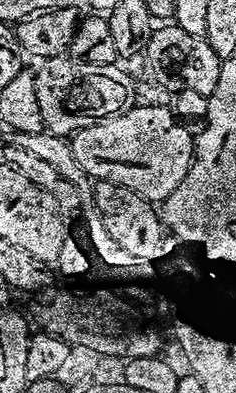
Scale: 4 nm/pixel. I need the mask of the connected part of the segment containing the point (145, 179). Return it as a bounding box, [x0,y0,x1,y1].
[71,105,195,204]

